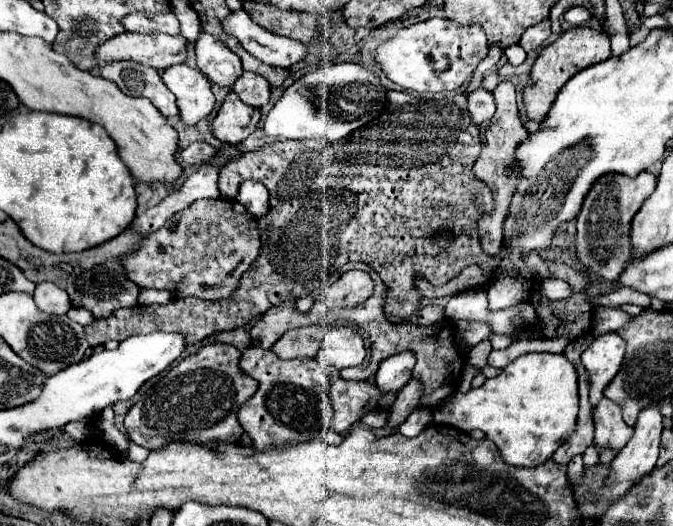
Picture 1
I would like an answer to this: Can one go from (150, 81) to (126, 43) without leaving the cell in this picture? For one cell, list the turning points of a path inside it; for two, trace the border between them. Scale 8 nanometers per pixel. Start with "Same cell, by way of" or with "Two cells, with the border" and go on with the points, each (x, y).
Two cells, with the border (99, 67), (107, 65), (108, 63), (130, 60), (131, 62), (141, 63), (142, 65), (153, 67), (156, 71), (159, 71), (160, 73)

